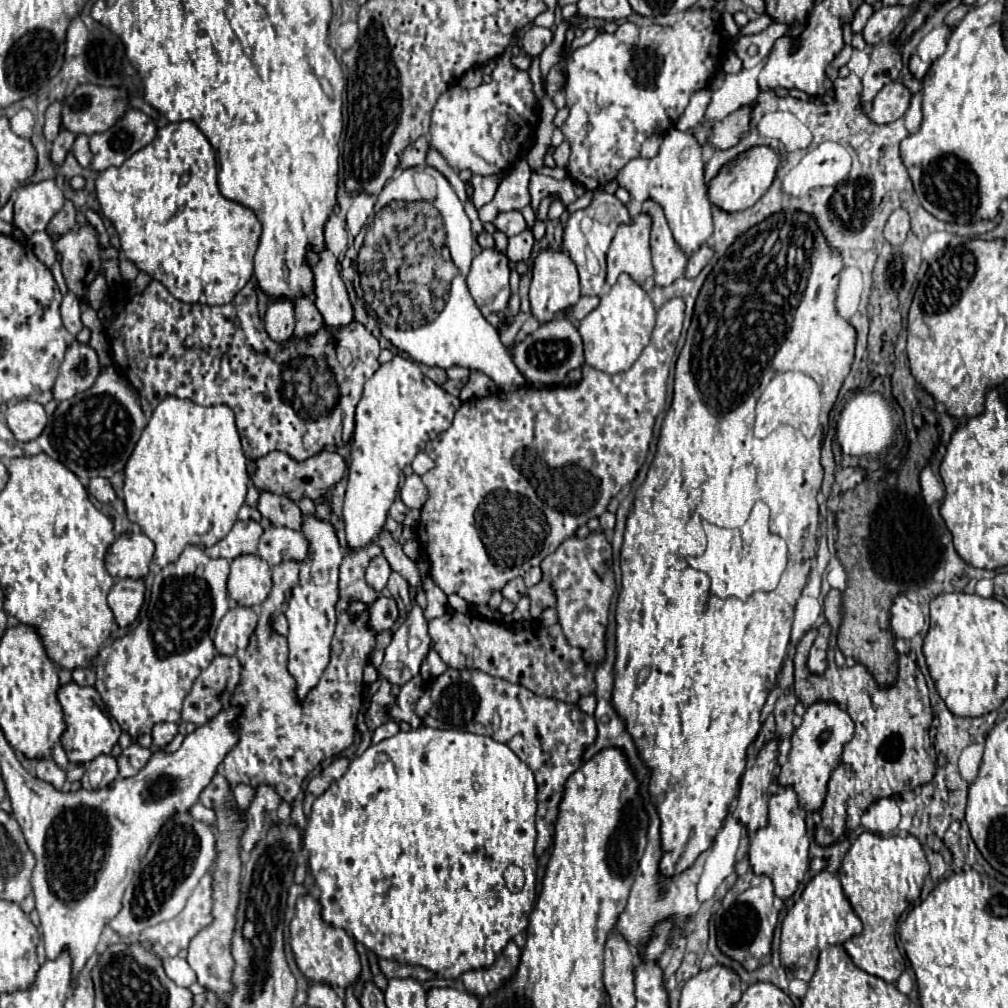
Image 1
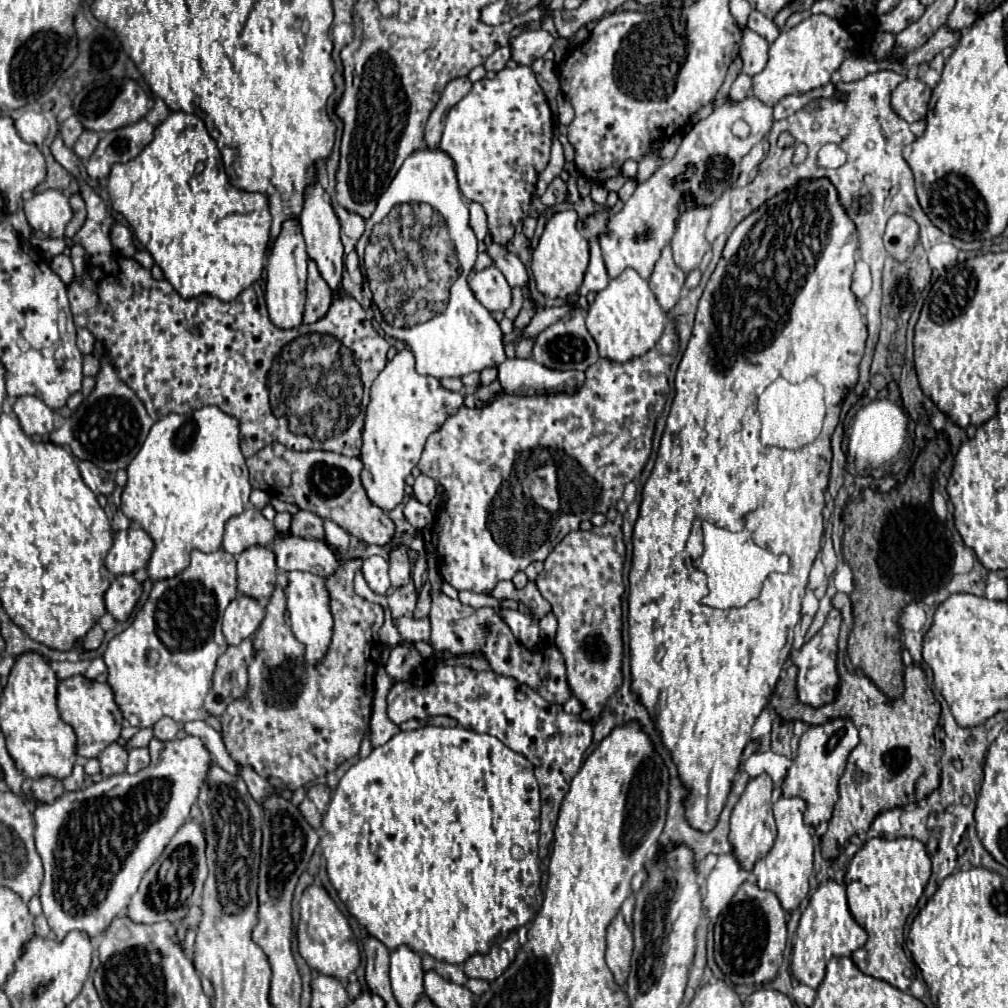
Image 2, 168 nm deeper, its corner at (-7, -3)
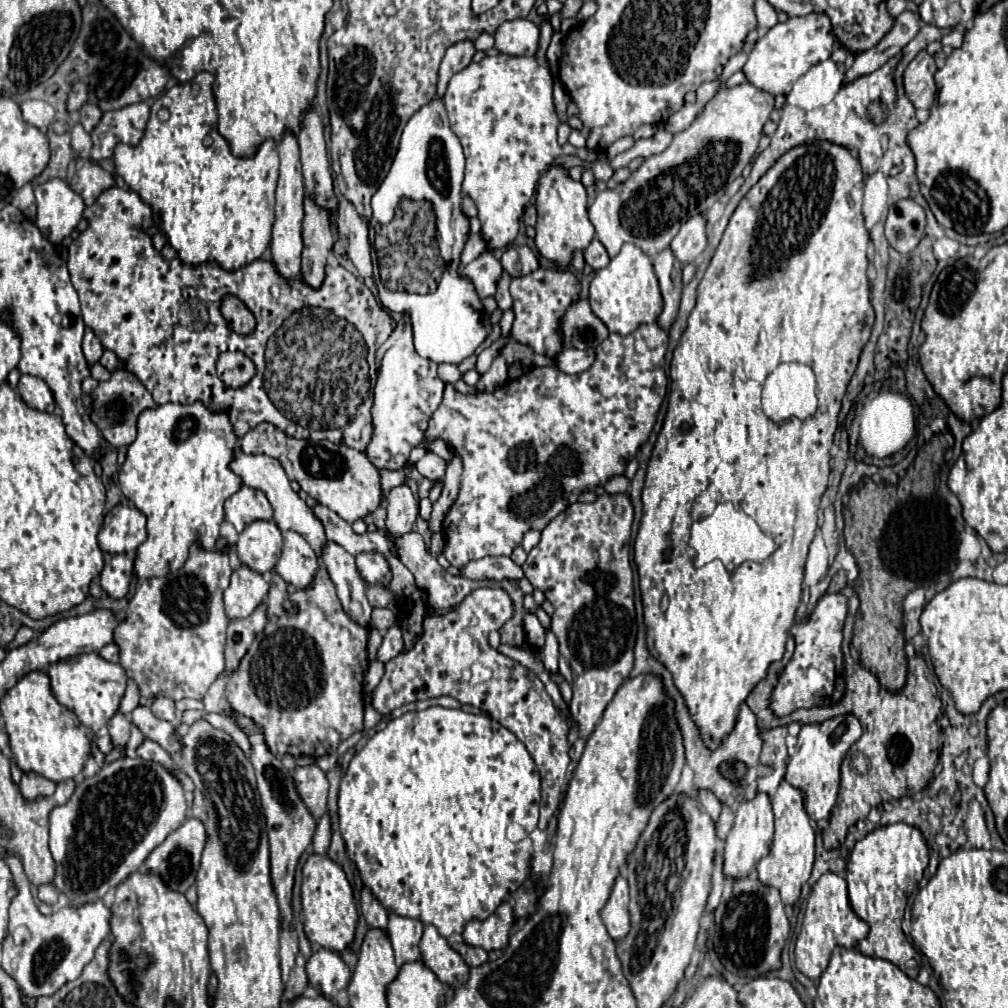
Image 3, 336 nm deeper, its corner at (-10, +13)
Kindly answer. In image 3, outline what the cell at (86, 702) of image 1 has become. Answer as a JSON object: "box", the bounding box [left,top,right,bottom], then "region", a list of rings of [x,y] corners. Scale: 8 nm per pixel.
{"box":[48,652,128,732],"region":[[[98,652],[60,660],[48,668],[48,676],[50,676],[52,692],[56,700],[62,706],[70,708],[80,718],[80,722],[92,732],[98,732],[102,726],[106,726],[108,720],[118,712],[118,706],[128,682],[124,668],[120,664],[106,662]]]}

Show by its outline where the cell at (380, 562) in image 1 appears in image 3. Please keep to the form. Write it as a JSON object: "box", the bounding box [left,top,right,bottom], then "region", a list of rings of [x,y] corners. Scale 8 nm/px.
{"box":[356,550,390,584],"region":[[[376,550],[358,554],[358,556],[356,556],[356,566],[358,566],[360,576],[362,576],[368,584],[380,582],[380,580],[390,572],[390,566],[388,566],[386,556],[380,554],[380,552],[376,552]]]}

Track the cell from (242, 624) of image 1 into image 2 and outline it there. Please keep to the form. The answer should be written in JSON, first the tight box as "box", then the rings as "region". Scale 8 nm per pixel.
{"box":[223,594,265,644],"region":[[[237,594],[237,598],[231,600],[223,616],[223,636],[227,644],[239,644],[241,640],[249,638],[259,628],[263,616],[265,610],[255,598]]]}

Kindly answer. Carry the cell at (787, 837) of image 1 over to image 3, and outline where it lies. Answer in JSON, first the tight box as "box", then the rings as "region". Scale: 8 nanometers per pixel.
{"box":[756,780,814,904],"region":[[[786,780],[780,782],[774,798],[772,798],[772,808],[774,808],[774,822],[776,822],[776,832],[774,832],[774,842],[770,848],[770,854],[764,856],[756,870],[758,878],[762,884],[772,884],[774,888],[780,890],[780,896],[784,904],[794,904],[800,898],[800,888],[804,882],[808,882],[812,864],[814,864],[814,828],[810,826],[810,816],[804,810],[804,796],[798,788],[788,784]]]}

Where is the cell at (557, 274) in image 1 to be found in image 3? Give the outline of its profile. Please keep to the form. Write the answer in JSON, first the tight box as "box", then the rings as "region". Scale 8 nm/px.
{"box":[536,166,594,268],"region":[[[560,166],[548,168],[540,182],[538,182],[538,196],[536,196],[536,208],[538,208],[538,224],[536,224],[536,248],[540,256],[544,256],[548,262],[566,268],[572,262],[572,254],[576,250],[586,250],[588,244],[594,238],[594,226],[588,220],[586,210],[586,188],[582,182],[574,182],[566,176],[568,170]]]}

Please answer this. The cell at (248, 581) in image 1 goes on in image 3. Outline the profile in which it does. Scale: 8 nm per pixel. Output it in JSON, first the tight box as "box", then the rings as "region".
{"box":[236,520,282,574],"region":[[[256,520],[244,528],[236,542],[238,558],[250,570],[264,574],[274,570],[280,550],[282,550],[282,534],[278,526],[270,520]]]}

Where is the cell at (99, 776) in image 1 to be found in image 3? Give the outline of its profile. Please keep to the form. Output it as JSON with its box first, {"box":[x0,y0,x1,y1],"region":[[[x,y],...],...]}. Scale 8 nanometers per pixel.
{"box":[108,714,130,750],"region":[[[122,714],[112,716],[112,720],[108,722],[108,732],[112,736],[112,744],[116,750],[126,750],[128,738],[130,738],[130,720]]]}

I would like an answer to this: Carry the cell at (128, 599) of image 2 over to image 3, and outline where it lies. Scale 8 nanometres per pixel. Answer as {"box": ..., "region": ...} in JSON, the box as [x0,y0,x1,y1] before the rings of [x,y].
{"box":[100,554,134,598],"region":[[[116,554],[100,572],[100,586],[110,598],[124,598],[134,576],[134,562],[126,554]]]}

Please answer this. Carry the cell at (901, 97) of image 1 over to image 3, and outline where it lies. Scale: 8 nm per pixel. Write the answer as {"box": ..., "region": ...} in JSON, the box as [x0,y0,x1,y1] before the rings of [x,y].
{"box":[904,50,936,108],"region":[[[922,50],[904,70],[904,90],[908,100],[916,108],[930,108],[934,104],[936,96],[936,84],[934,84],[934,72],[936,64],[934,58]]]}

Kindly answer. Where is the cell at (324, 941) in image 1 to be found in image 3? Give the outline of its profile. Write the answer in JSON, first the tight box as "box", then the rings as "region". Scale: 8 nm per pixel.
{"box":[302,854,358,952],"region":[[[312,854],[304,864],[304,882],[302,882],[302,916],[304,932],[310,942],[332,950],[344,952],[354,940],[354,930],[358,922],[358,912],[352,896],[352,888],[346,880],[344,870],[332,862],[328,856]]]}

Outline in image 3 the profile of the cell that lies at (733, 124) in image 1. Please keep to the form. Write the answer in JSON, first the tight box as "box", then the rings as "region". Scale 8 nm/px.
{"box":[588,82,774,258],"region":[[[744,82],[734,88],[722,88],[696,116],[692,126],[674,134],[672,144],[662,154],[646,158],[644,164],[614,190],[600,192],[594,204],[588,208],[588,214],[590,222],[596,228],[598,240],[608,250],[608,256],[614,258],[620,252],[622,244],[626,242],[638,246],[650,258],[654,258],[660,250],[668,248],[672,238],[678,234],[680,224],[686,220],[686,216],[692,216],[692,202],[694,206],[696,202],[704,202],[704,214],[706,214],[708,208],[724,194],[726,186],[738,176],[742,176],[746,164],[750,162],[752,154],[758,148],[762,126],[770,118],[772,110],[774,110],[774,96],[752,86],[750,82]]]}

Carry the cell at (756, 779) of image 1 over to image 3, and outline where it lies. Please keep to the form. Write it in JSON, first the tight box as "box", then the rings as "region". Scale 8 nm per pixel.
{"box":[724,792,774,880],"region":[[[758,792],[756,798],[752,800],[740,798],[738,810],[734,814],[734,824],[724,846],[724,874],[734,880],[740,876],[746,876],[756,866],[756,862],[770,852],[772,836],[774,836],[774,814],[772,814],[770,796],[764,792]]]}

